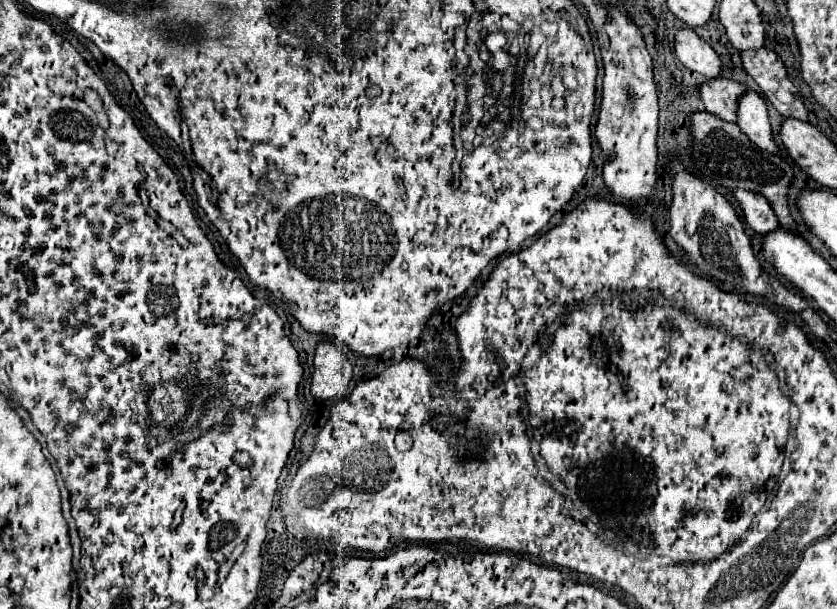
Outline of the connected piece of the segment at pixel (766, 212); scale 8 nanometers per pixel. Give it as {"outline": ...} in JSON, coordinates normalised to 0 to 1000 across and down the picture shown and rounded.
{"outline":[[[882,310],[877,314],[877,323],[882,327],[886,346],[889,346],[889,360],[891,366],[908,386],[918,386],[925,376],[932,373],[930,356],[925,350],[925,343],[920,340],[918,327],[913,327],[906,317],[891,314],[891,310]]]}

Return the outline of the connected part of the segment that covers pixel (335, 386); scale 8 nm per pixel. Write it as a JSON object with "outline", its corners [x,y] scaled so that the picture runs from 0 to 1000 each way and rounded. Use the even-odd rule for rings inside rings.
{"outline":[[[382,563],[378,573],[375,586],[375,612],[373,612],[373,629],[370,629],[370,645],[378,655],[397,655],[404,649],[411,649],[416,642],[416,629],[421,626],[421,599],[416,586],[406,576],[406,570],[397,563]]]}

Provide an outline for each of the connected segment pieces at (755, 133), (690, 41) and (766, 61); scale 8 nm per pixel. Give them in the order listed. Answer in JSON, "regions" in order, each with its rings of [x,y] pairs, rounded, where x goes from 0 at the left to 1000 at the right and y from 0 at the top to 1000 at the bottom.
{"regions":[[[[894,149],[882,166],[882,209],[901,238],[922,255],[932,255],[932,241],[922,225],[922,205],[918,195],[915,169],[906,153]]],[[[815,48],[808,57],[808,94],[817,110],[841,123],[843,130],[855,130],[863,117],[863,103],[855,84],[834,61],[827,48]]],[[[915,77],[906,84],[886,84],[886,107],[934,192],[965,199],[963,172],[951,169],[958,163],[956,149],[946,140],[937,100],[925,84]]]]}

